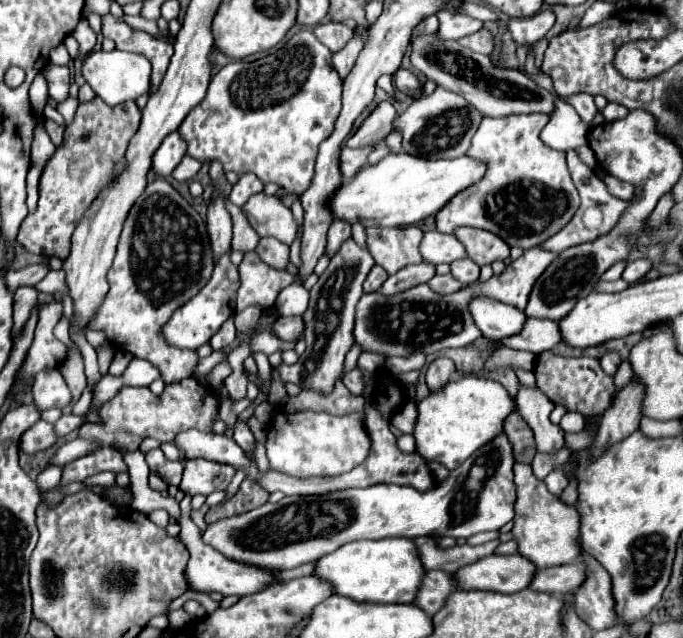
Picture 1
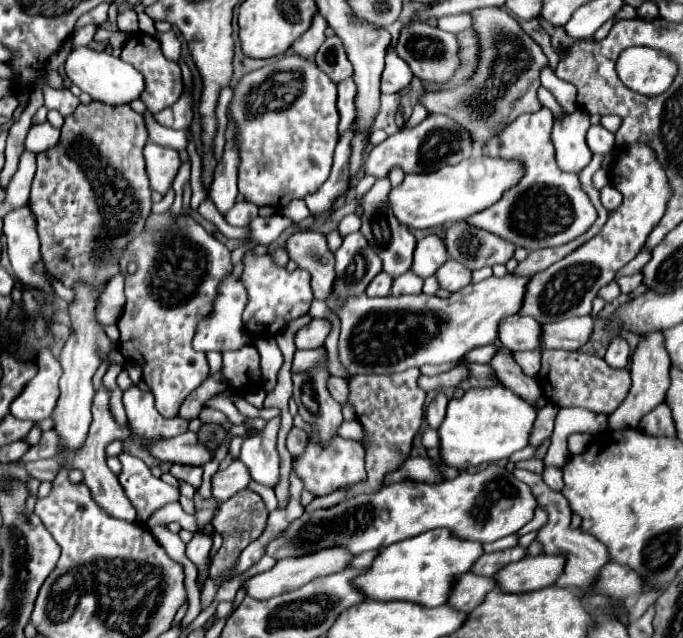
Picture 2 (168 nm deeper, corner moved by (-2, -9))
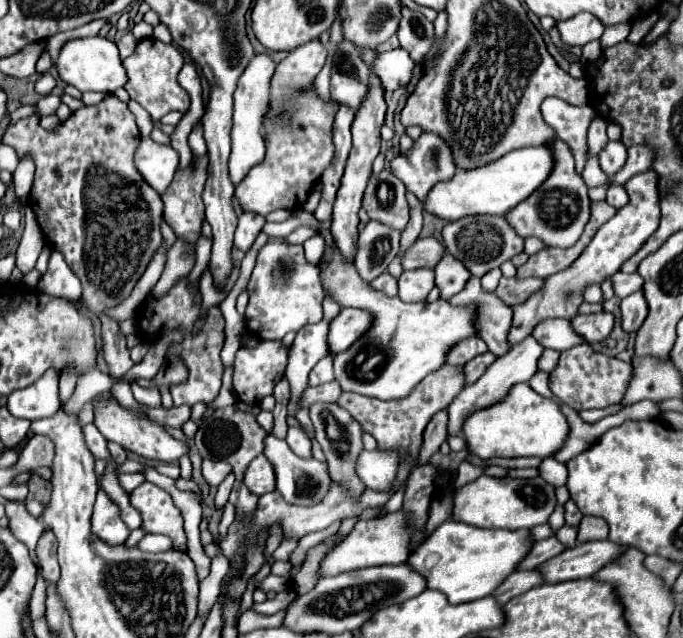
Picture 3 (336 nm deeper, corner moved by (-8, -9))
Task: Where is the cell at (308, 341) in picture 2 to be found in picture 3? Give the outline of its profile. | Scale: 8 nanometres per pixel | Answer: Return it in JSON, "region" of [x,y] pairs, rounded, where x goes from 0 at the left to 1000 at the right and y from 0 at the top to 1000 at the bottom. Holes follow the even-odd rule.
{"region":[[[499,484],[499,491],[485,503],[485,519],[479,525],[479,541],[485,553],[505,550],[520,538],[543,509],[543,494],[526,484]]]}

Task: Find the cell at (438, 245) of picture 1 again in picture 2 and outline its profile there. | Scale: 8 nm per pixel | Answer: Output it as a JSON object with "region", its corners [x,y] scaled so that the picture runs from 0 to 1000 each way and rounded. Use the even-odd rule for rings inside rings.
{"region":[[[625,368],[616,378],[611,378],[602,425],[622,437],[637,431],[640,418],[646,418],[646,412],[652,409],[654,409],[654,393],[649,375],[640,368]]]}

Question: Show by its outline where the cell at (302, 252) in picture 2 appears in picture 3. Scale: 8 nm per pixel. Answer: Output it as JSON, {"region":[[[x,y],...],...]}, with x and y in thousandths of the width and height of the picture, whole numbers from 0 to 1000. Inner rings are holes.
{"region":[[[476,384],[476,397],[467,409],[470,447],[476,459],[496,481],[534,484],[546,497],[540,519],[520,534],[508,550],[488,560],[490,594],[502,613],[529,616],[552,625],[587,625],[628,585],[640,582],[654,569],[660,544],[672,534],[695,528],[695,481],[663,481],[652,469],[637,475],[590,475],[584,466],[567,466],[549,456],[540,444],[526,437],[520,415],[508,409],[493,384]]]}

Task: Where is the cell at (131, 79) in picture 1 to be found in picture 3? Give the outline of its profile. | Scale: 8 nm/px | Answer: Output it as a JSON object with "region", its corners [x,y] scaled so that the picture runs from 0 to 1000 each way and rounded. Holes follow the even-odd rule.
{"region":[[[145,55],[98,64],[86,83],[83,111],[86,111],[86,121],[98,133],[110,133],[116,143],[168,146],[171,139],[183,136],[183,130],[186,130],[186,111],[180,105],[177,89],[174,89],[171,71],[160,61],[145,58]]]}

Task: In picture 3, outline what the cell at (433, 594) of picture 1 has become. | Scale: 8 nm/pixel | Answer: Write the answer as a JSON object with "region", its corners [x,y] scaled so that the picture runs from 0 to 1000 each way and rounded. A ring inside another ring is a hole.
{"region":[[[783,892],[780,895],[754,895],[719,929],[719,936],[731,939],[731,945],[742,945],[745,939],[751,939],[751,936],[757,936],[792,914],[795,914],[792,901]]]}

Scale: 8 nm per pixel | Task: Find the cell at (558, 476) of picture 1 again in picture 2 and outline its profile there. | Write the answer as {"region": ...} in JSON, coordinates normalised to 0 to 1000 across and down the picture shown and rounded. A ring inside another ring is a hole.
{"region":[[[801,732],[801,735],[795,738],[795,754],[798,754],[807,766],[813,766],[813,770],[821,770],[821,766],[824,766],[821,738],[813,735],[813,732]]]}

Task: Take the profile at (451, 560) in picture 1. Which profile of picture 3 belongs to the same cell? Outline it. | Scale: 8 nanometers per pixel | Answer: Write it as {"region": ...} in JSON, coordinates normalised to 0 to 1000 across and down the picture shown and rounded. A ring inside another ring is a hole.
{"region":[[[813,842],[786,848],[786,851],[780,851],[777,864],[766,873],[766,882],[760,882],[757,892],[783,892],[783,889],[792,886],[795,879],[818,870],[824,861],[827,861],[827,857],[824,857]]]}

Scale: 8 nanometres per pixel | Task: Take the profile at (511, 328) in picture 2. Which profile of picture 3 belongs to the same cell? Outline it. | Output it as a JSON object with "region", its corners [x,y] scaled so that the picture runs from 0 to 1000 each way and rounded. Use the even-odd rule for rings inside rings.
{"region":[[[795,500],[780,513],[777,528],[789,531],[789,541],[795,541],[798,547],[813,550],[827,550],[854,538],[854,531],[836,516],[830,500]]]}

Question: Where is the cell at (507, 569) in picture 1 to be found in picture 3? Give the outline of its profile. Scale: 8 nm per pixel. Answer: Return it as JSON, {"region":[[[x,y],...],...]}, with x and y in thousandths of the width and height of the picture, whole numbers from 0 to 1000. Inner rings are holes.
{"region":[[[859,848],[848,851],[839,861],[827,861],[824,870],[804,876],[795,882],[795,889],[786,892],[795,895],[798,914],[854,908],[865,904],[883,886],[895,882],[895,876],[900,876],[909,864],[912,857],[895,848]]]}

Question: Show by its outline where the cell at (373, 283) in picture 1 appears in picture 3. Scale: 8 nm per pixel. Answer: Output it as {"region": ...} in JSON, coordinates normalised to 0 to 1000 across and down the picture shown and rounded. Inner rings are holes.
{"region":[[[567,425],[561,431],[555,431],[549,440],[543,440],[543,450],[549,450],[552,456],[561,456],[564,462],[581,462],[581,437],[572,434]]]}

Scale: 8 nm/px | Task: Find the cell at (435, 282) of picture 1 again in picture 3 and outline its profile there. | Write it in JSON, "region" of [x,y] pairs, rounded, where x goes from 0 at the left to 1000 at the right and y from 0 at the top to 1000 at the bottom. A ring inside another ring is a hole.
{"region":[[[690,434],[681,453],[657,469],[660,478],[687,478],[693,475],[698,481],[695,506],[698,506],[698,525],[713,538],[716,550],[725,560],[736,560],[742,553],[742,519],[748,516],[748,497],[751,487],[745,478],[739,478],[725,459],[710,459],[704,453],[701,434]]]}

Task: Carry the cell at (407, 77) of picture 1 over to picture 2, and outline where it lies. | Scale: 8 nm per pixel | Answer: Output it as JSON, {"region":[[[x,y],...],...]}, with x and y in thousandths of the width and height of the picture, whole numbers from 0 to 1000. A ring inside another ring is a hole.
{"region":[[[570,80],[564,89],[564,111],[561,111],[561,127],[558,127],[558,143],[561,146],[581,146],[593,139],[605,124],[605,114],[599,102],[581,89],[581,83]]]}

